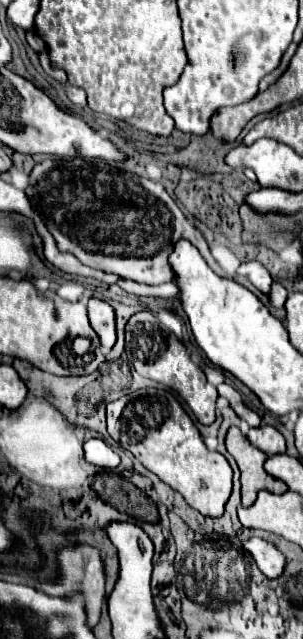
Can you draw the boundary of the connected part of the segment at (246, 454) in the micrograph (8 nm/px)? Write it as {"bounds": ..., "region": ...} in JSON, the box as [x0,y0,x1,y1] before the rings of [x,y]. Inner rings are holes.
{"bounds":[227,426,287,506],"region":[[[231,426],[227,432],[227,452],[233,454],[239,470],[241,470],[241,496],[243,506],[251,506],[257,498],[259,490],[269,490],[273,494],[287,492],[287,484],[281,480],[269,476],[263,470],[263,464],[267,460],[267,454],[259,448],[255,448],[237,426]]]}

